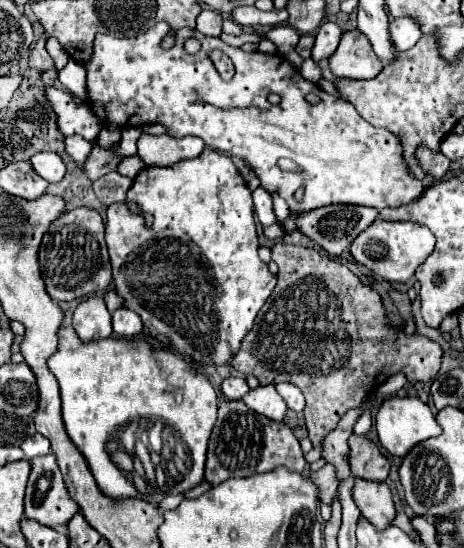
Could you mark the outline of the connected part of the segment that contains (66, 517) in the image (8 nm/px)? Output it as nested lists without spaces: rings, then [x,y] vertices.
[[[54,453],[30,459],[30,467],[32,467],[32,473],[30,473],[28,487],[26,487],[26,497],[24,497],[26,517],[36,519],[38,523],[42,523],[46,527],[62,527],[62,525],[66,525],[74,517],[74,513],[80,511],[80,507],[68,495],[68,489],[66,489],[66,485],[62,481],[62,473],[60,473],[60,469],[56,465]]]

